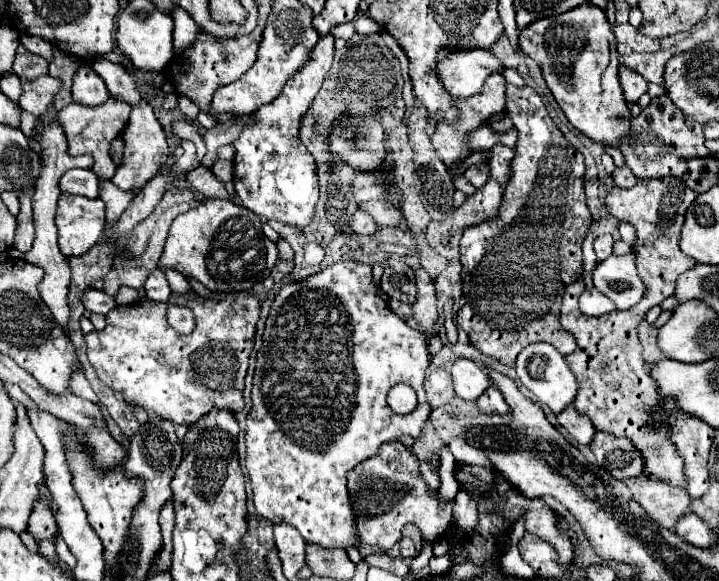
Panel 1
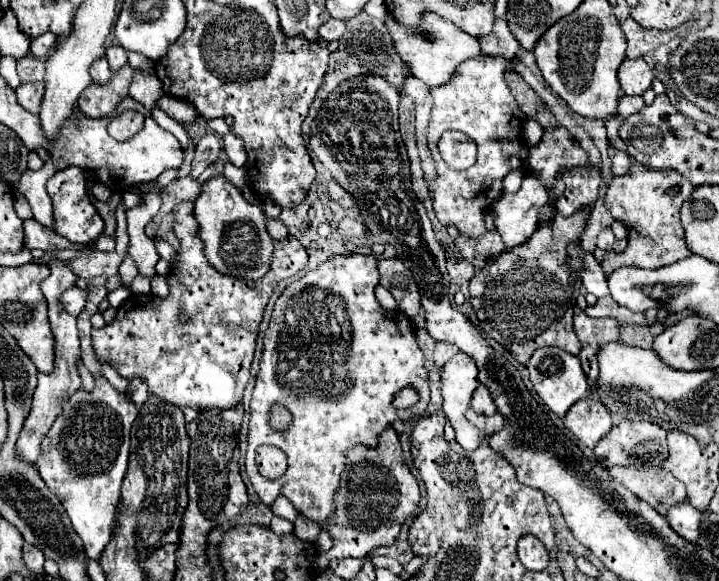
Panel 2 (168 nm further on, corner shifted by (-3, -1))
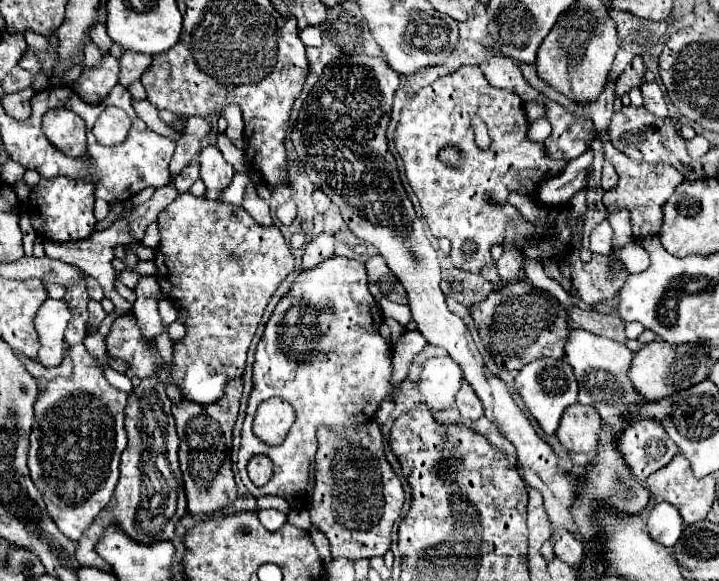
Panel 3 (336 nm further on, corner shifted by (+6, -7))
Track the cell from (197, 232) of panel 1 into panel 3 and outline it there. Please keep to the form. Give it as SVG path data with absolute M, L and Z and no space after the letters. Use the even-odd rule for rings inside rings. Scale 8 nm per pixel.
M206 146L200 152L200 178L204 180L208 200L220 200L220 190L224 190L234 176L234 168L222 158L218 146Z

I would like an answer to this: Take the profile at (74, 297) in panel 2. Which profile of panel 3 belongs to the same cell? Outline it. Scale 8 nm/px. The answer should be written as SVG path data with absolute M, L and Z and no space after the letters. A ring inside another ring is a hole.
M48 298L36 318L34 326L40 338L40 350L38 350L38 362L44 368L56 368L62 364L64 358L64 328L70 320L70 310L66 308L64 300L52 300Z

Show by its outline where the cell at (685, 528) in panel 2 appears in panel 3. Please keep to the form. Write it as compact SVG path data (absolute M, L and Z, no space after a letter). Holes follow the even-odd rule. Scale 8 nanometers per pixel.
M664 500L656 502L656 506L652 508L646 520L646 526L648 526L648 534L652 536L652 540L662 546L674 546L684 530L680 512Z

